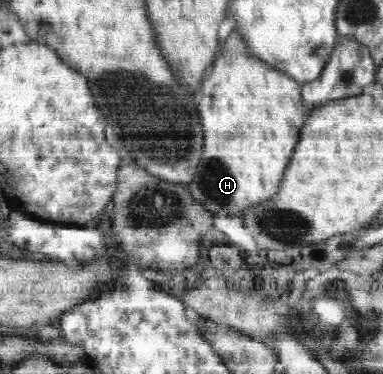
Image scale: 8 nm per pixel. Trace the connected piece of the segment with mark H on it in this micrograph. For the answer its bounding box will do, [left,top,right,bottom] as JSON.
[189,30,307,217]

